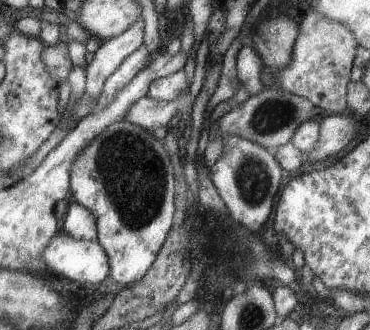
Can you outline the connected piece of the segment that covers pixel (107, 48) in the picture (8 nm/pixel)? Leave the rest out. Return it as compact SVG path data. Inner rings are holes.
M138 20L130 30L120 36L104 41L96 52L89 56L85 93L93 98L93 108L101 95L107 78L121 67L122 62L143 45L144 21Z

